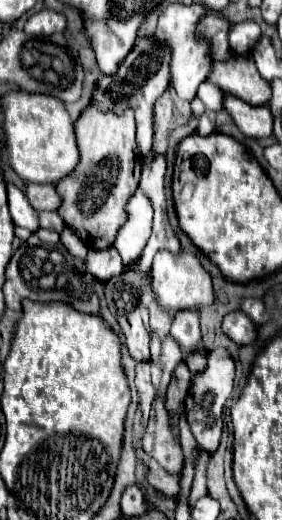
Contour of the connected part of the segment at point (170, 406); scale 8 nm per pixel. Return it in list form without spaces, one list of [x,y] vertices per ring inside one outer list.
[[[180,363],[172,373],[172,381],[170,381],[168,393],[166,393],[166,409],[170,411],[172,417],[180,415],[178,407],[180,407],[180,401],[186,397],[188,387],[190,387],[190,371],[188,371],[186,363]]]

